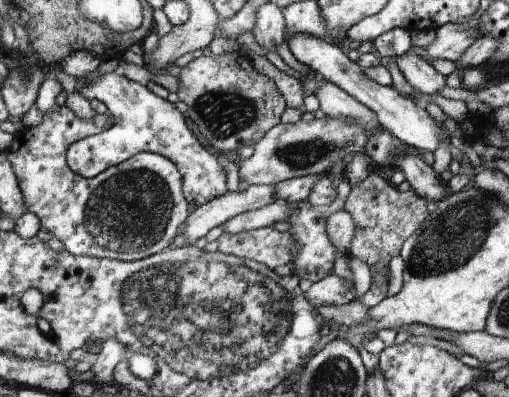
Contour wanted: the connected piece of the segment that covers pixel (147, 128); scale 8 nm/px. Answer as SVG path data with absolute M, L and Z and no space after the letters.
M116 71L90 79L88 85L80 87L79 93L89 101L97 99L104 103L108 107L108 115L114 117L114 123L103 133L72 143L66 153L72 172L86 178L96 177L108 167L116 166L139 152L152 152L167 157L179 167L183 175L183 195L187 196L190 205L205 205L228 192L226 171L217 155L204 148L185 114L167 99L154 95L145 85L130 81Z

